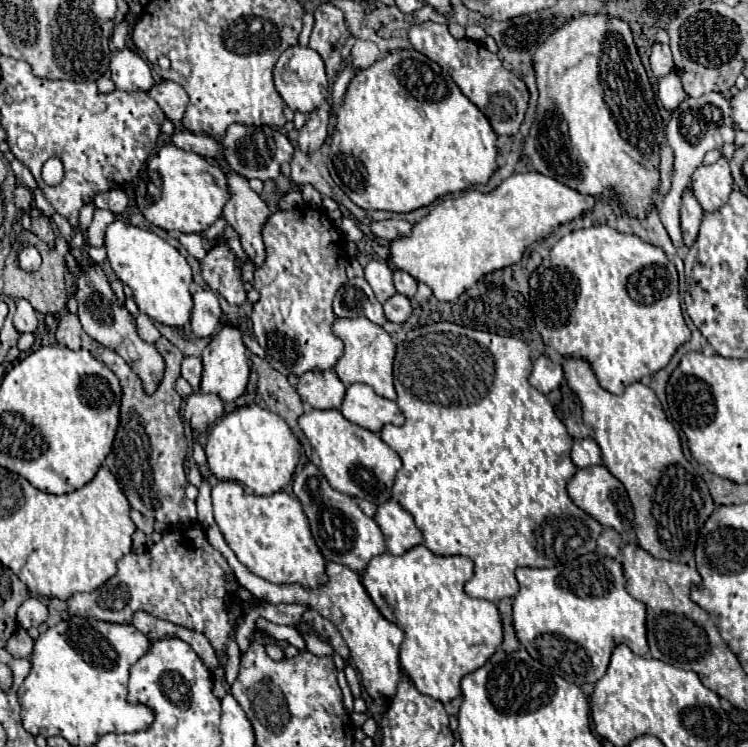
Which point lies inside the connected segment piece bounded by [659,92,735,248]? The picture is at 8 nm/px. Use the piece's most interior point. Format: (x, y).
(700, 124)

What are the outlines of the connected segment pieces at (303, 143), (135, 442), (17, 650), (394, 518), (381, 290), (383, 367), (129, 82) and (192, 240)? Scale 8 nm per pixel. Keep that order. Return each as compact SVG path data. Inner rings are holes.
M325 106L307 114L305 126L299 130L299 148L303 152L315 152L327 138L329 126L329 110Z
M65 312L59 318L57 326L57 344L67 346L71 350L85 348L101 360L105 366L109 366L123 388L123 400L121 400L121 422L119 430L113 442L113 450L107 456L105 464L117 478L121 490L125 492L129 504L133 510L141 512L143 516L153 516L155 520L163 520L165 524L173 528L189 528L197 522L197 508L195 502L187 500L185 496L185 458L189 454L187 450L187 438L185 438L185 428L183 420L179 414L181 408L181 396L175 392L175 380L179 378L179 368L183 362L183 354L179 348L175 348L169 340L159 338L155 342L157 352L165 360L165 376L153 396L147 396L141 388L139 376L125 364L121 356L117 356L113 350L101 346L85 334L85 330L79 324L79 318Z
M19 628L19 630L7 640L5 650L11 652L13 656L17 656L17 658L29 658L31 652L33 652L33 638L27 634L25 628Z
M389 500L377 508L375 522L385 534L387 550L391 554L401 556L409 552L413 546L423 542L423 534L417 528L413 516L405 508L401 508L399 502L395 500Z
M371 260L365 266L365 280L373 288L375 298L379 302L387 302L389 298L393 298L397 294L395 286L393 286L393 270L383 260Z
M365 316L353 320L335 320L333 334L343 340L345 352L335 364L335 372L345 386L351 384L367 384L379 396L395 400L397 392L393 388L393 358L395 358L395 344L391 336L377 324L365 320Z
M121 48L111 54L111 80L121 90L149 90L153 76L147 62L131 48Z
M181 234L181 236L179 236L179 242L181 242L181 246L183 246L191 256L195 256L197 260L201 260L201 258L205 256L205 252L215 244L215 240L213 240L213 242L207 242L201 234Z

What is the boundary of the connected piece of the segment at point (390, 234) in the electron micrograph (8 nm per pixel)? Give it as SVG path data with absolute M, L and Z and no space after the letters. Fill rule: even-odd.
M381 220L381 222L371 222L369 228L371 228L371 232L373 232L377 238L381 238L383 242L389 242L389 240L393 240L393 238L399 236L399 234L411 232L411 224L405 222L405 220Z

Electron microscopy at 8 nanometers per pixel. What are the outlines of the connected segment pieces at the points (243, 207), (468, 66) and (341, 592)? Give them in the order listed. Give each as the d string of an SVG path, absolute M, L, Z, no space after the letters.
M229 174L229 188L231 200L223 208L223 218L229 226L233 226L241 238L241 246L247 256L263 266L267 258L267 248L261 238L261 230L269 216L273 214L271 208L249 188L247 180L239 174Z
M423 22L415 24L409 30L409 42L411 46L437 62L443 70L451 74L455 84L461 88L461 92L489 118L493 130L497 134L513 136L517 134L527 102L529 102L529 92L527 86L521 78L517 78L511 70L503 66L503 62L497 58L497 54L489 52L481 42L473 42L467 38L453 38L447 30L447 24L437 24L437 22Z
M213 524L207 530L207 540L211 542L211 546L215 550L221 552L221 556L227 560L227 564L231 566L237 582L247 588L255 598L259 600L267 600L271 604L291 604L291 602L299 602L299 604L307 604L309 608L317 610L323 618L331 620L337 630L341 632L343 640L347 642L349 650L351 650L351 660L355 664L355 668L359 670L361 676L361 684L365 688L365 692L371 698L391 698L397 682L399 682L399 644L403 642L403 630L399 626L395 626L393 622L385 620L385 616L381 616L381 612L377 610L377 606L373 604L373 600L369 598L369 594L365 592L363 584L361 584L361 574L353 572L351 568L337 564L337 562L327 562L327 576L329 582L317 590L303 590L301 586L277 586L271 582L265 582L263 578L247 572L247 568L235 558L235 554L231 552L231 548L225 544L219 528Z

